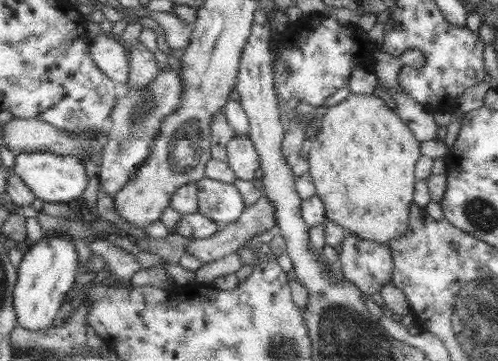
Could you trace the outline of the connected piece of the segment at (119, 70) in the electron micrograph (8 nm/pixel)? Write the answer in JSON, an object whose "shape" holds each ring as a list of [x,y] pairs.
{"shape":[[[98,34],[90,40],[90,51],[98,67],[116,82],[128,85],[130,80],[130,55],[118,39]]]}

